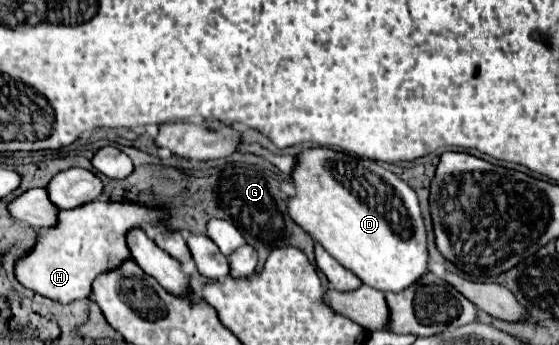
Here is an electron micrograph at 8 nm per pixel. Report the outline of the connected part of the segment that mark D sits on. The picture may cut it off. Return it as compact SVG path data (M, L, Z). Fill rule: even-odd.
M320 146L300 152L290 176L294 196L288 198L288 216L366 286L400 292L428 272L426 228L418 198L394 172L374 160Z

